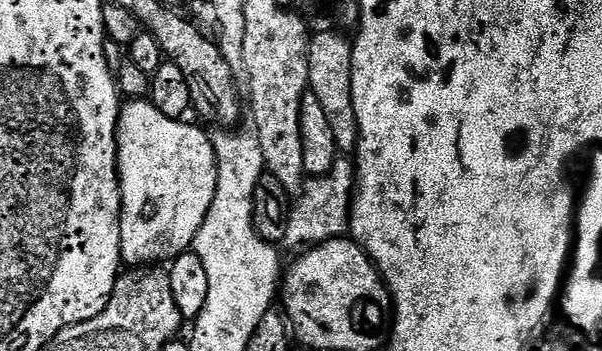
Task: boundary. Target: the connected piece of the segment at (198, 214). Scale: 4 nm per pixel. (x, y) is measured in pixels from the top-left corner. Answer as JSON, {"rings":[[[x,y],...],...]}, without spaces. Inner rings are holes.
{"rings":[[[136,99],[122,104],[119,113],[119,135],[115,138],[119,146],[119,192],[123,200],[121,201],[121,253],[122,262],[128,268],[145,267],[148,265],[163,265],[184,251],[192,250],[197,233],[205,221],[205,213],[209,213],[209,205],[213,205],[213,197],[217,193],[217,177],[219,176],[219,162],[215,156],[215,145],[210,134],[206,135],[199,127],[187,123],[183,119],[170,119],[161,113],[147,99]]]}

